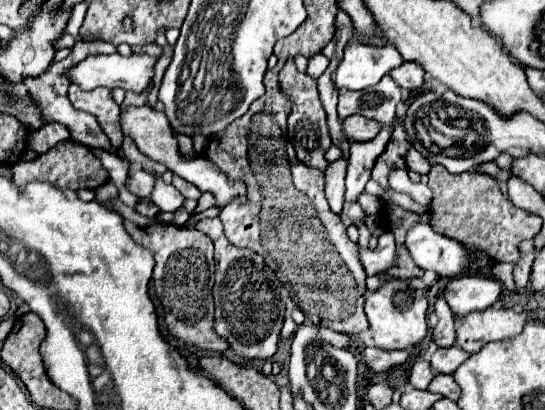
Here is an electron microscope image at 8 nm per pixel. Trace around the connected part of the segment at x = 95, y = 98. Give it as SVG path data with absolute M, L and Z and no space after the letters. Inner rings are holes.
M70 84L68 98L76 110L94 114L98 118L98 122L102 124L102 128L114 148L122 146L124 134L120 128L120 108L114 102L110 90L98 88L98 90L86 92L86 90L80 90L76 84Z

